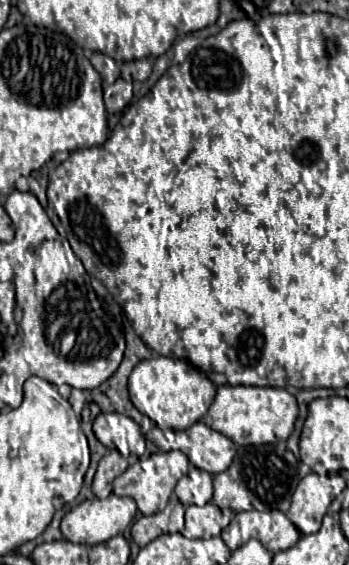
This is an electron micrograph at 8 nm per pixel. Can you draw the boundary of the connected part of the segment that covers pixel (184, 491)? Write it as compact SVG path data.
M190 466L188 474L178 480L174 492L184 506L204 506L212 500L212 476L196 466Z

